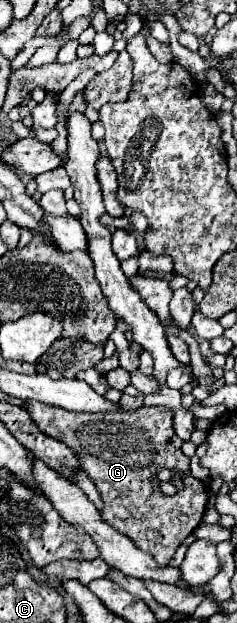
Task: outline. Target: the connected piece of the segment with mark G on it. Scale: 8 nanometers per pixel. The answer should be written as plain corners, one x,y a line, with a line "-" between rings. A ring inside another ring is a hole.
40,401
24,403
44,435
62,441
76,453
80,469
92,479
104,501
102,519
122,535
128,535
138,549
150,553
158,565
166,565
180,543
198,527
208,499
208,487
188,473
190,457
180,451
182,441
172,429
172,411
142,405
134,411
70,413
-
162,469
184,471
184,487
174,497
150,485
150,477

